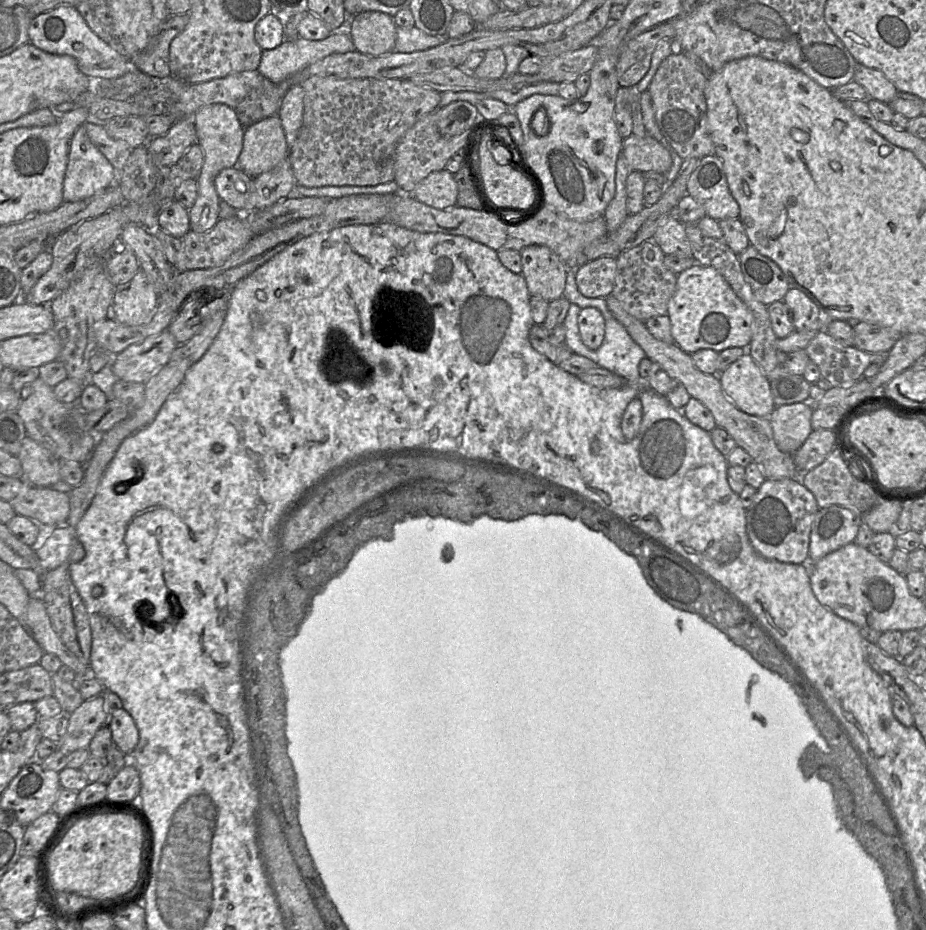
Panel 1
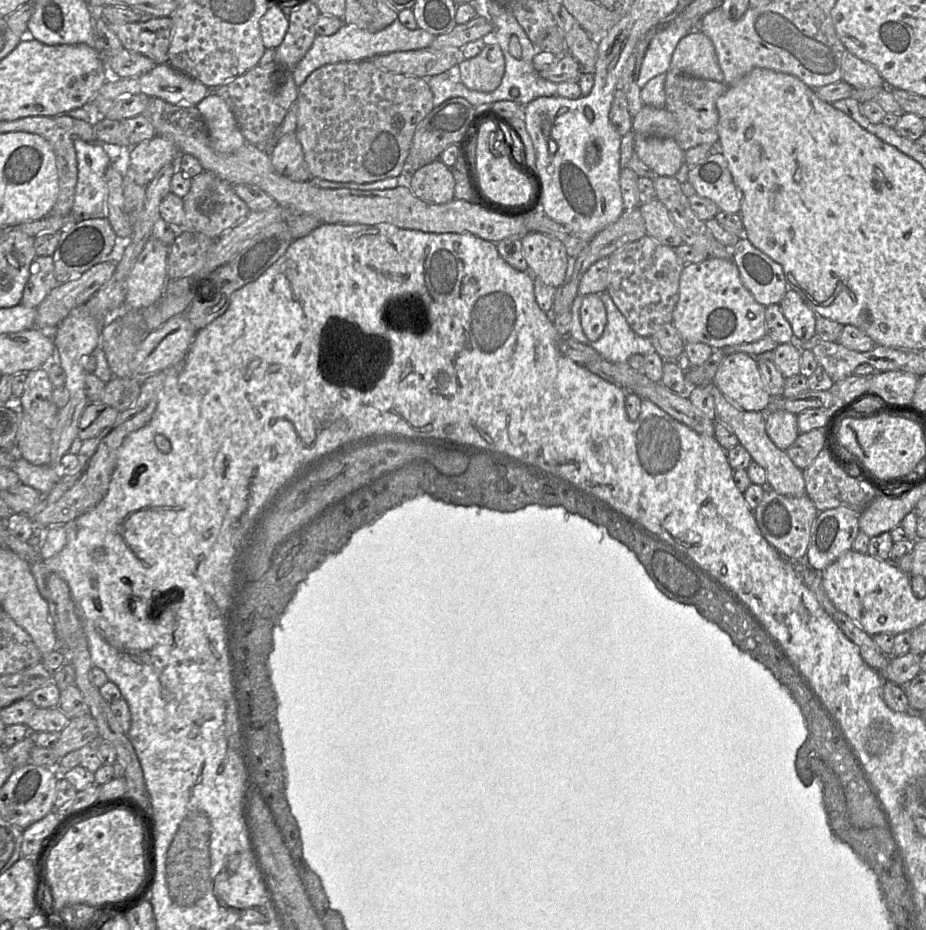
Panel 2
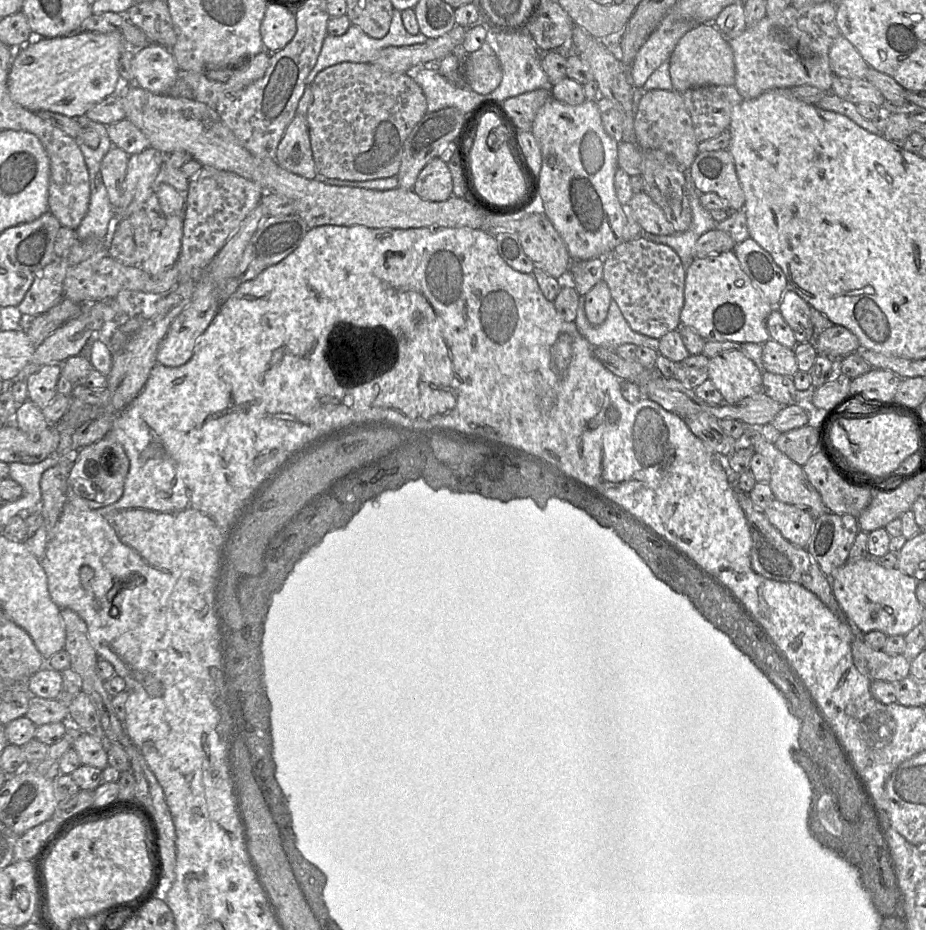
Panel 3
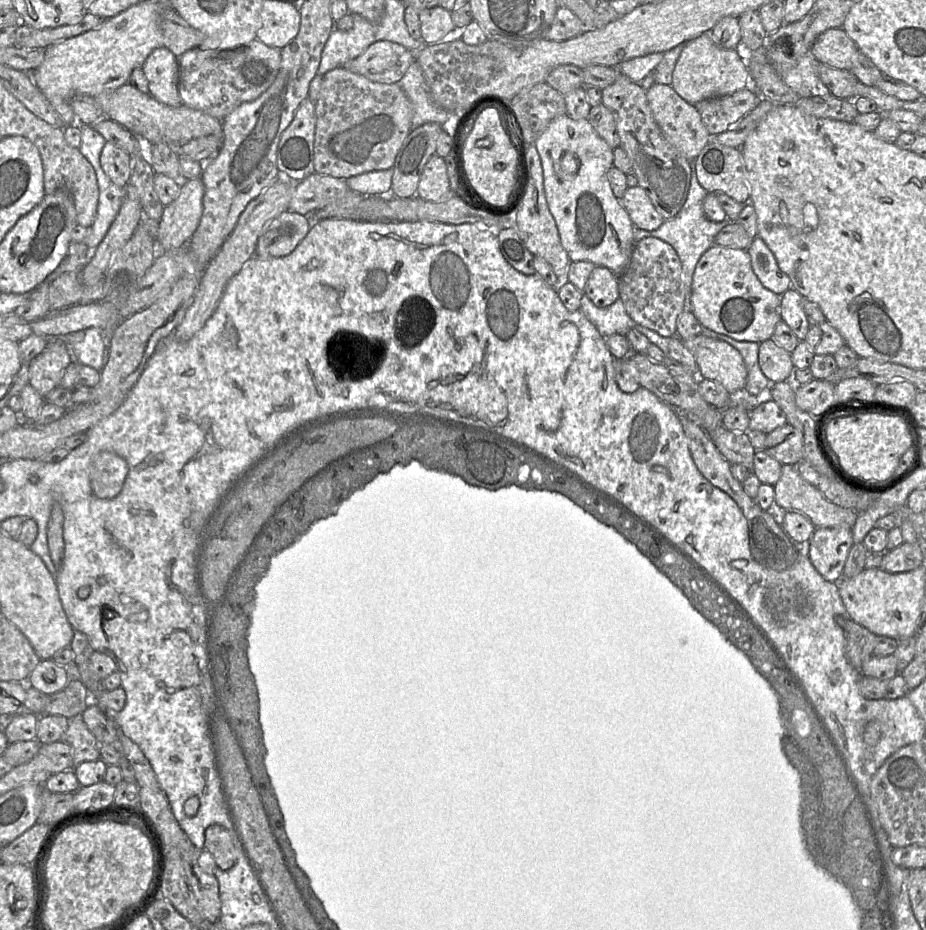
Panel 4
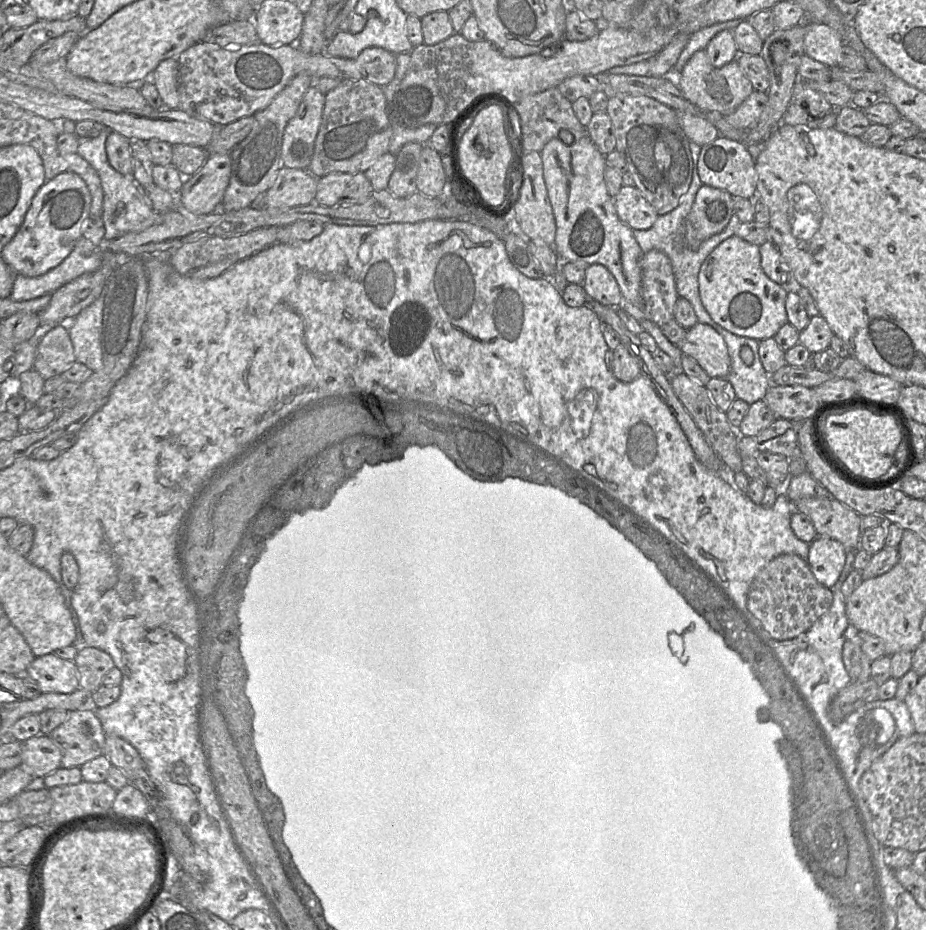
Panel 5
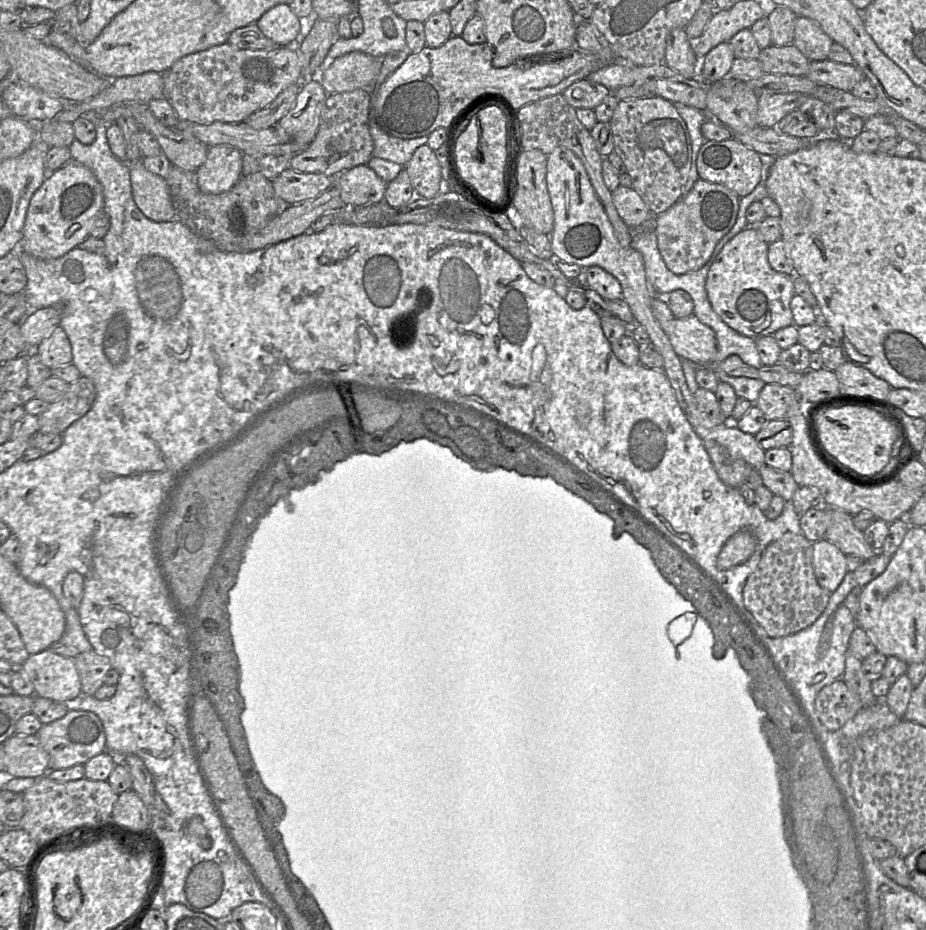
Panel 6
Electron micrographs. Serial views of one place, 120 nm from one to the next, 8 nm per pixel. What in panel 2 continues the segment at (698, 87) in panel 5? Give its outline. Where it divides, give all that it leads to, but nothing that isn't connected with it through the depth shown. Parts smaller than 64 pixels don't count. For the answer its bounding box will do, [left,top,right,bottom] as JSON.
[670,29,724,82]

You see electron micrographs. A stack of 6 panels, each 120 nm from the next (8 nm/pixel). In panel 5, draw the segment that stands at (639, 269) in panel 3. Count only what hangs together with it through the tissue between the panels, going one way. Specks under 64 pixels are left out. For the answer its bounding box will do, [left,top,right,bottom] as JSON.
[641,250,679,327]

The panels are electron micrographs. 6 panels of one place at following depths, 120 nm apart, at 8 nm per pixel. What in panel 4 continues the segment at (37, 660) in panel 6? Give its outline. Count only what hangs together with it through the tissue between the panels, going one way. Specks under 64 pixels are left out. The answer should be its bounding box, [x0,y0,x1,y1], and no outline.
[26,659,71,696]

